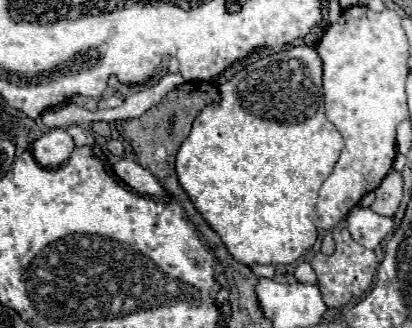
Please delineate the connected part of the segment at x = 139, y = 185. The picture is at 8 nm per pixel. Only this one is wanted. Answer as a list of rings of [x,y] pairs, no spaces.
[[[120,159],[116,163],[112,163],[112,171],[118,179],[122,179],[130,189],[134,189],[140,195],[156,195],[164,201],[168,201],[166,191],[162,189],[162,185],[158,181],[154,181],[154,175],[144,169],[142,165],[138,165],[132,159]]]

